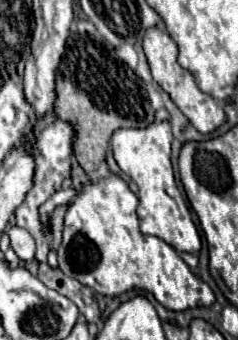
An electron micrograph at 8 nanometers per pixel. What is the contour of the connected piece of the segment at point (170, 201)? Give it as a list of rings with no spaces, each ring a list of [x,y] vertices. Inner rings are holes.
[[[153,123],[145,129],[117,129],[111,137],[111,149],[117,165],[139,187],[137,215],[141,223],[141,233],[163,239],[179,253],[197,255],[201,249],[201,239],[191,219],[191,211],[175,183],[171,165],[171,143],[173,135],[169,123]]]

